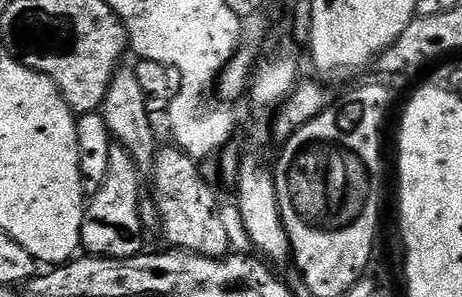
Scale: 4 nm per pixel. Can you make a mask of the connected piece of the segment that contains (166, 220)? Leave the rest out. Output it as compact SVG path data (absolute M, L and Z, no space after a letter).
M174 143L156 148L155 162L151 164L150 200L155 203L159 216L158 228L163 229L166 244L172 249L193 251L206 257L226 257L232 252L229 231L221 223L221 201L215 198L215 191L202 173L200 162L193 160L184 149Z

